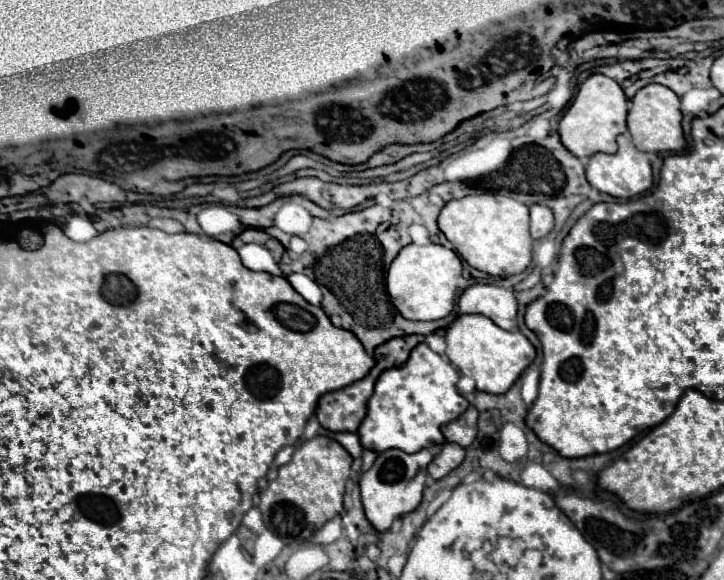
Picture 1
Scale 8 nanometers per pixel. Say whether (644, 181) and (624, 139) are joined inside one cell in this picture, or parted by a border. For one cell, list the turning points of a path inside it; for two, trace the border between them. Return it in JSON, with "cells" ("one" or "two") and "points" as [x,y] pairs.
{"cells":"one","points":[[638,185]]}

